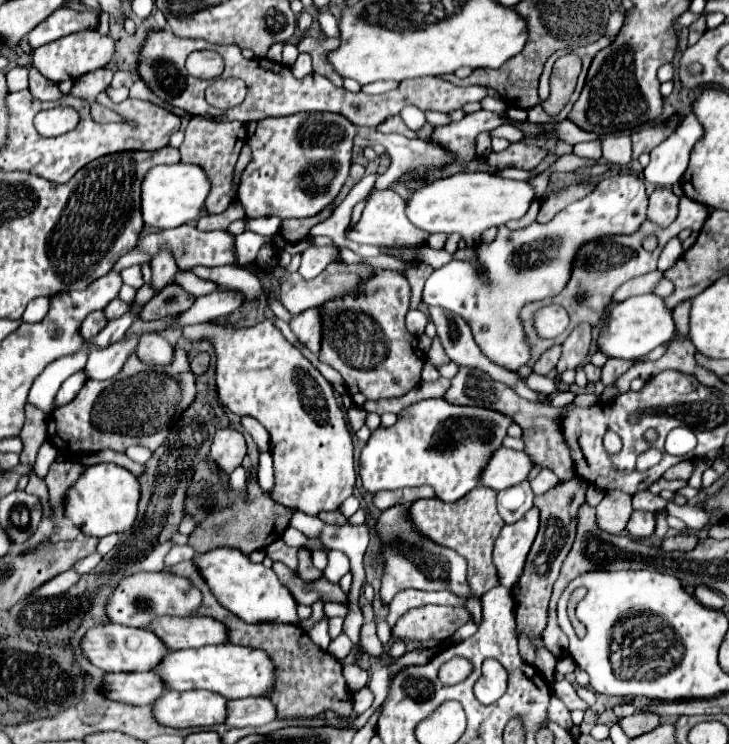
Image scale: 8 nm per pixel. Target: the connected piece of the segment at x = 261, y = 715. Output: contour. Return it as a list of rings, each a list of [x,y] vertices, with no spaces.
[[[244,698],[228,702],[228,726],[264,726],[272,720],[276,720],[276,710],[268,698]]]

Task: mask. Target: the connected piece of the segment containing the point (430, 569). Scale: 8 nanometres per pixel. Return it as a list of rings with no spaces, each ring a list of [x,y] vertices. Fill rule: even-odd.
[[[394,506],[382,512],[378,520],[378,534],[382,540],[382,562],[384,562],[384,576],[380,596],[384,602],[390,602],[400,590],[416,588],[416,590],[450,590],[456,596],[462,596],[464,608],[470,612],[472,620],[480,626],[482,622],[482,604],[480,598],[472,596],[470,584],[466,580],[466,560],[458,556],[454,550],[432,544],[428,538],[422,538],[410,522],[406,520],[408,506]]]

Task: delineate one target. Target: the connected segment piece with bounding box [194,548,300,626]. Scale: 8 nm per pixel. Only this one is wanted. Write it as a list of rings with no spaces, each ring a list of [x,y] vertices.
[[[216,548],[208,554],[198,554],[194,562],[198,564],[202,576],[206,578],[218,602],[226,610],[242,618],[244,622],[250,622],[250,624],[280,622],[280,624],[300,626],[300,618],[296,614],[298,604],[294,602],[294,596],[290,594],[290,590],[282,586],[282,582],[278,580],[272,568],[266,568],[264,564],[254,564],[248,560],[246,554],[230,548]]]

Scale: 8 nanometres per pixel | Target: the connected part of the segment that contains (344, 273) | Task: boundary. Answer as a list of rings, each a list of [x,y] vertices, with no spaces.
[[[332,262],[326,266],[326,270],[322,274],[318,274],[314,280],[304,280],[298,272],[286,272],[282,266],[276,266],[272,268],[272,274],[274,276],[282,276],[282,296],[280,296],[280,302],[284,304],[284,308],[290,312],[290,314],[300,314],[308,308],[318,308],[320,302],[330,302],[330,298],[338,298],[354,288],[360,286],[362,280],[366,280],[370,274],[376,274],[376,270],[366,264],[366,262],[358,262],[358,264],[346,264],[346,262]]]

